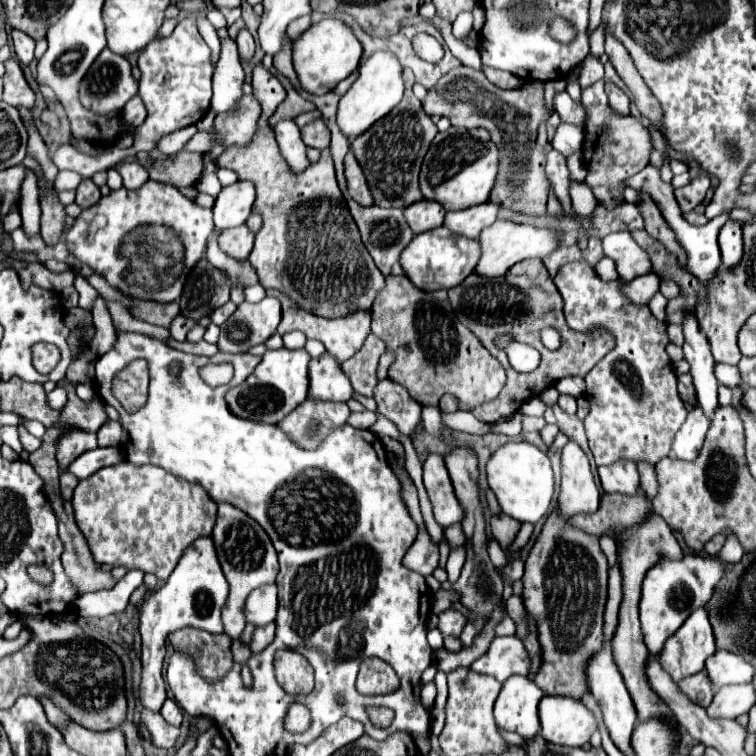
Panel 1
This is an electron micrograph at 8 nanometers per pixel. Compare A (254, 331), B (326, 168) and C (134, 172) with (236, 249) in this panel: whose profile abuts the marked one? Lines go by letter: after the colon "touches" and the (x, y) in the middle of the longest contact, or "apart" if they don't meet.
A: apart
B: touches (252, 247)
C: apart

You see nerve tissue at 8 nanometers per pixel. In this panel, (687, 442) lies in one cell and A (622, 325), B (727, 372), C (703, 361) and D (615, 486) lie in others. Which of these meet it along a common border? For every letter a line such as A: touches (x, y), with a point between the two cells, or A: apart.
A: touches (676, 432)
B: apart
C: touches (703, 412)
D: apart

